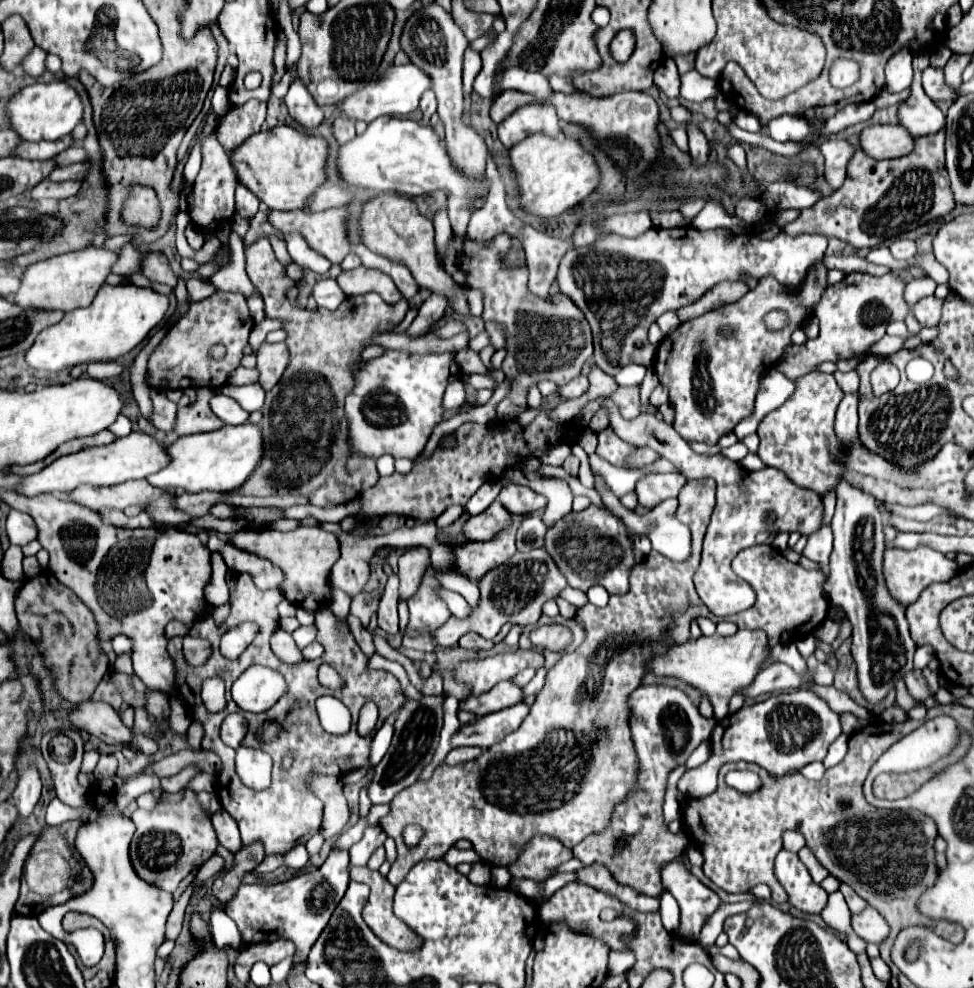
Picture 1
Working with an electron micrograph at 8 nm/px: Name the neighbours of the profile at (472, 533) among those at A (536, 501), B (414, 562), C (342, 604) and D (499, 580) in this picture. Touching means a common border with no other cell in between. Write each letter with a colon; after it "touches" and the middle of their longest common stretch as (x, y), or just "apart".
A: touches (505, 507)
B: apart
C: apart
D: apart

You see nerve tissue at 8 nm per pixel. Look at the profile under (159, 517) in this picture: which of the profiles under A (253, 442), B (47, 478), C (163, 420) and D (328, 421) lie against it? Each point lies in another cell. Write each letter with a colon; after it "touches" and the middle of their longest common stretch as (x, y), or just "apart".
A: touches (156, 486)
B: touches (106, 485)
C: apart
D: touches (181, 509)

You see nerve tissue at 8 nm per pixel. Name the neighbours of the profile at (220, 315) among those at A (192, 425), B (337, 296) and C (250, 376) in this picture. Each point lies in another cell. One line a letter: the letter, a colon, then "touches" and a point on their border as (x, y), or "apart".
A: touches (204, 387)
B: apart
C: touches (231, 373)

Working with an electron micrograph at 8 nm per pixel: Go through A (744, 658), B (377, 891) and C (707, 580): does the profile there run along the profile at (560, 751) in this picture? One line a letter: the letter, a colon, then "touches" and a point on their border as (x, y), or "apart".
A: touches (662, 652)
B: touches (390, 881)
C: touches (706, 528)

